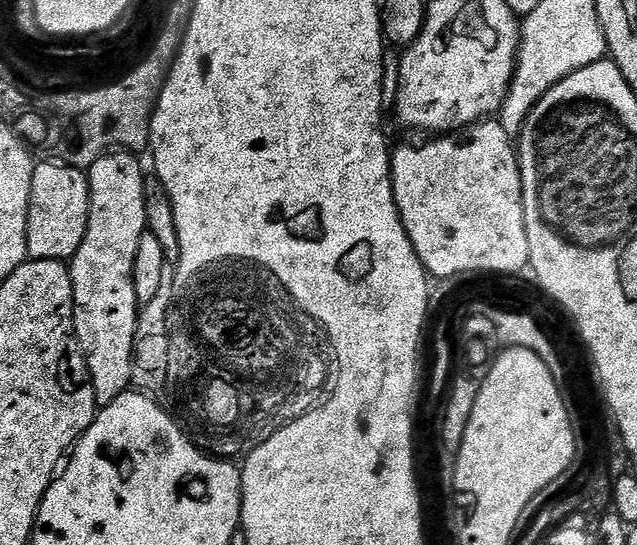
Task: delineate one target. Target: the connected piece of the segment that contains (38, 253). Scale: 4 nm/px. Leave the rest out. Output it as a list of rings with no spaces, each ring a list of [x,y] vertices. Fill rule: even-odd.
[[[63,162],[37,163],[32,170],[26,246],[30,260],[71,261],[88,229],[90,190],[87,175]]]

